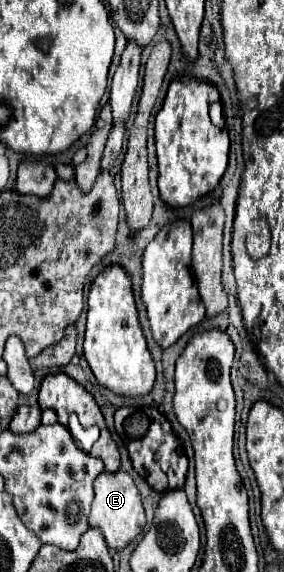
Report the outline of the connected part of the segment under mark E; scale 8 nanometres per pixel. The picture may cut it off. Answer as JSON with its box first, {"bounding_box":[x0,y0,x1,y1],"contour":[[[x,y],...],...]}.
{"bounding_box":[89,470,145,550],"contour":[[[103,470],[95,478],[95,500],[91,504],[91,514],[89,514],[89,524],[101,528],[107,546],[115,550],[123,550],[135,536],[139,536],[145,528],[145,510],[141,504],[141,494],[131,478],[131,474],[117,470],[117,472],[107,472]]]}

